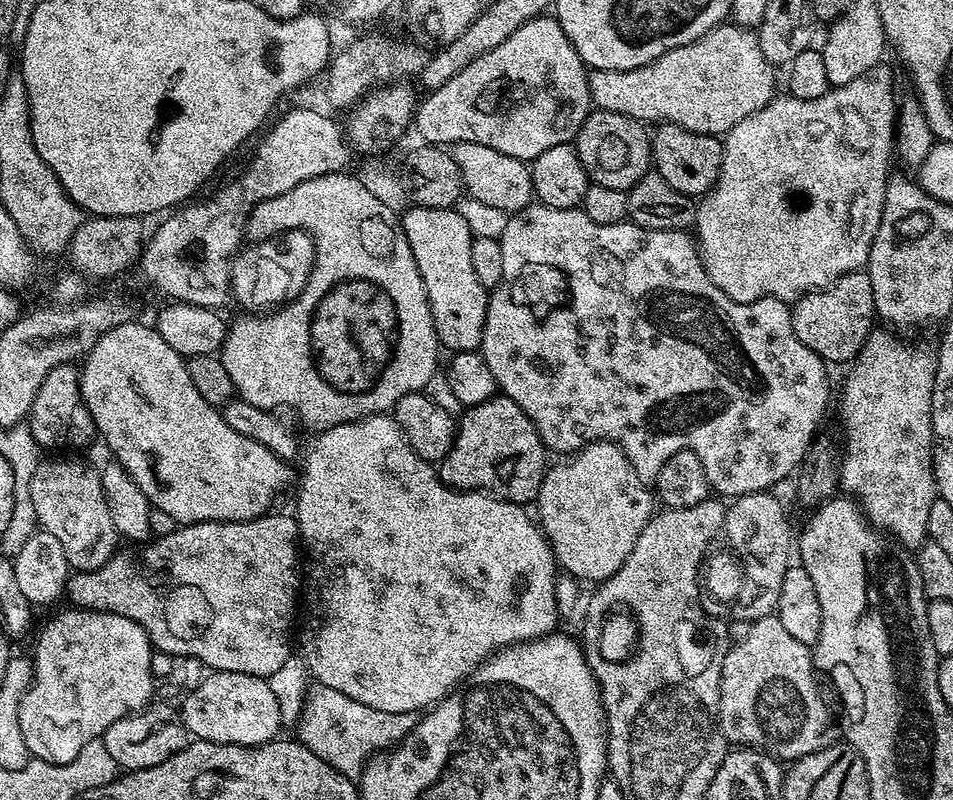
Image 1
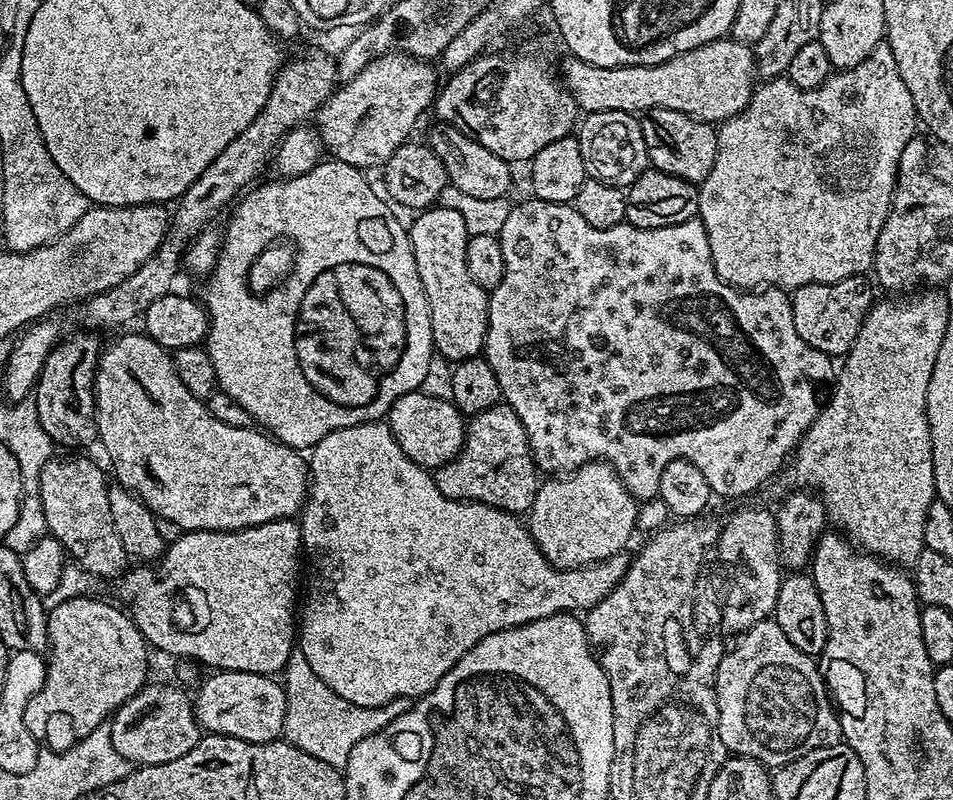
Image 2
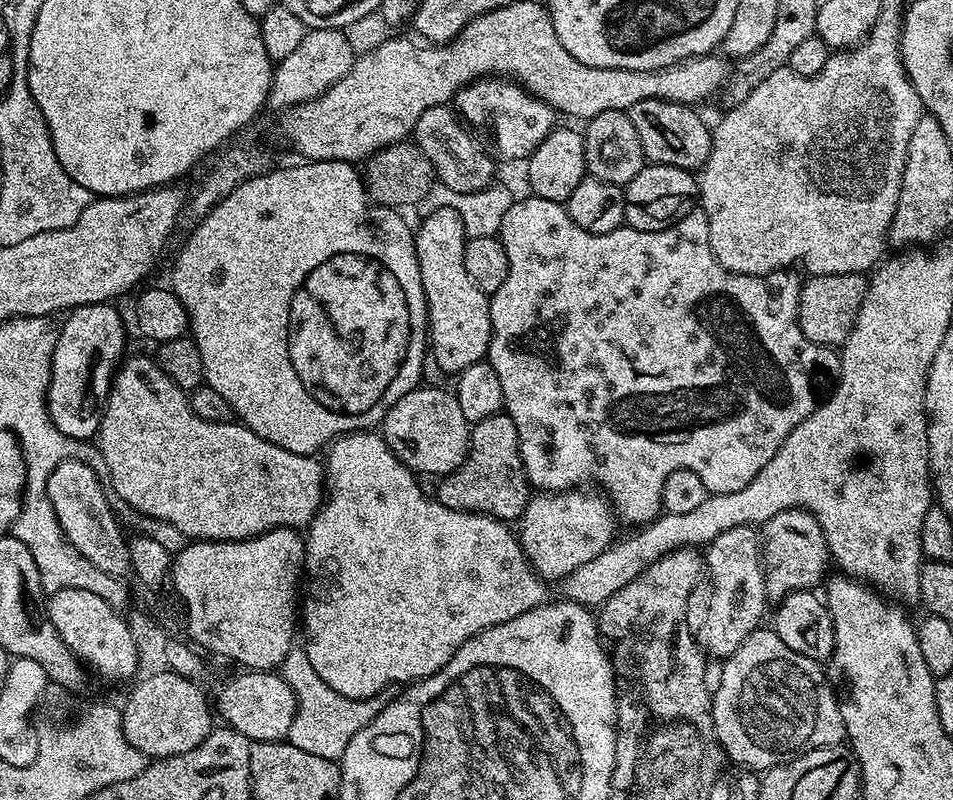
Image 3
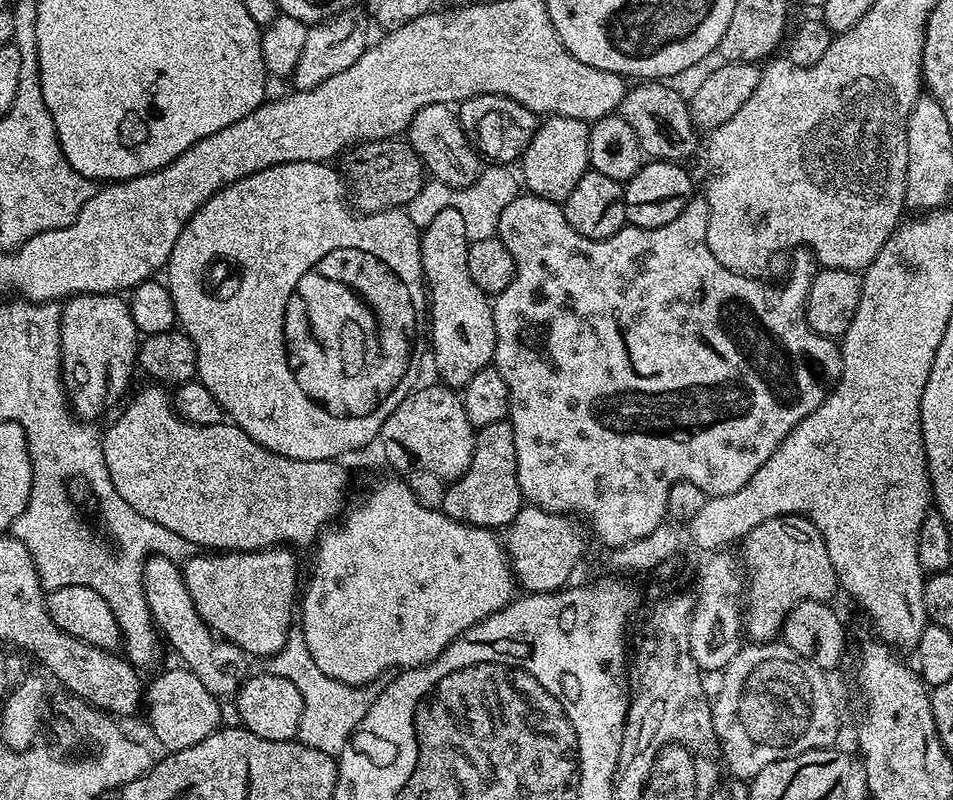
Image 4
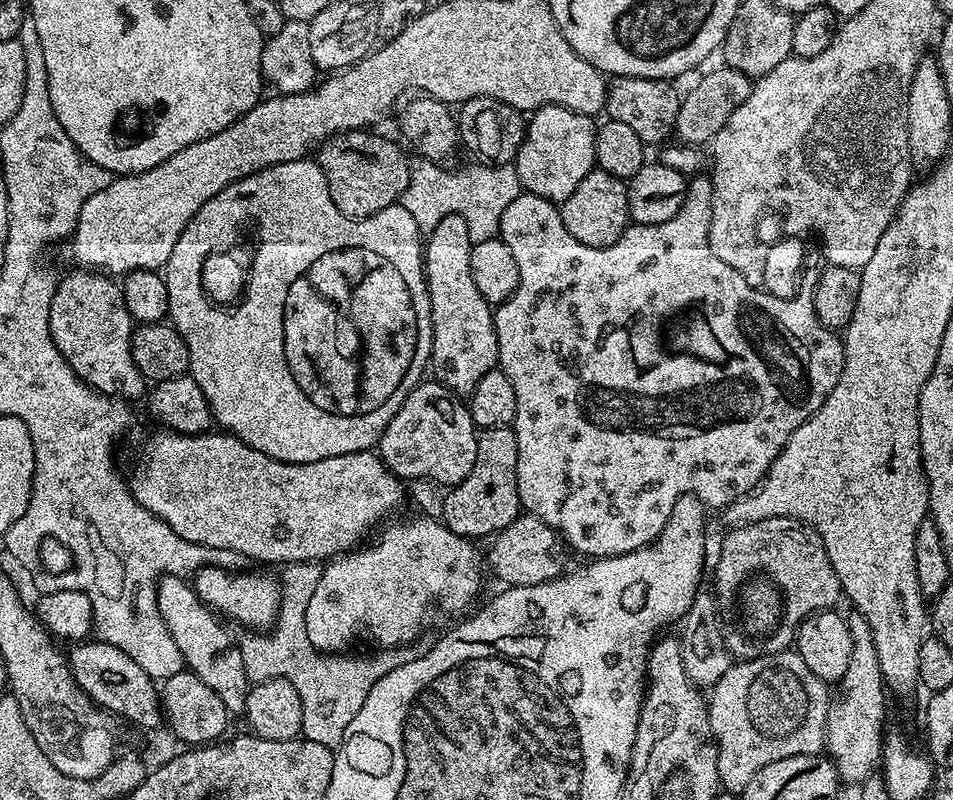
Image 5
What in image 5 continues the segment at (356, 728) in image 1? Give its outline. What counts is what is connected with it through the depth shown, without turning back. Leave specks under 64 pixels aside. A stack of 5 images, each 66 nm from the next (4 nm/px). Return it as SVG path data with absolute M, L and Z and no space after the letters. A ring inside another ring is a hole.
M316 562L287 565L278 576L280 612L274 630L267 634L241 635L238 643L249 681L282 678L290 682L298 690L298 698L302 698L303 739L335 749L346 734L346 726L362 710L362 702L366 702L366 694L370 694L374 682L402 666L410 656L404 650L376 650L373 656L360 657L317 652L306 632L306 602L310 602L310 594L318 586L321 571L321 565Z

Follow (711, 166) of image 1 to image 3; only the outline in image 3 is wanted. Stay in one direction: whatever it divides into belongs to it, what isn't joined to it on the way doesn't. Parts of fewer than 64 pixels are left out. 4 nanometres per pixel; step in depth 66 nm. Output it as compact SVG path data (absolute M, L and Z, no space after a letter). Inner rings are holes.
M658 98L634 102L627 114L630 122L634 122L638 142L642 142L645 161L649 164L665 164L689 170L703 169L712 149L712 128L696 112L699 111L695 107Z

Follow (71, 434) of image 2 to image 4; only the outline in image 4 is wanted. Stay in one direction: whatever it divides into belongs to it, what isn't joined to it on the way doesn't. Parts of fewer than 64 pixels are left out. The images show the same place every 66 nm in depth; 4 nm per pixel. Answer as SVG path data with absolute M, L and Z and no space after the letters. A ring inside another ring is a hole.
M123 295L70 296L63 301L60 314L62 379L70 389L71 395L74 397L75 411L81 417L87 418L92 422L99 421L99 416L107 408L114 407L113 409L115 409L125 399L126 393L133 387L132 367L134 369L137 367L138 349L141 343L141 333L136 331L129 301Z

